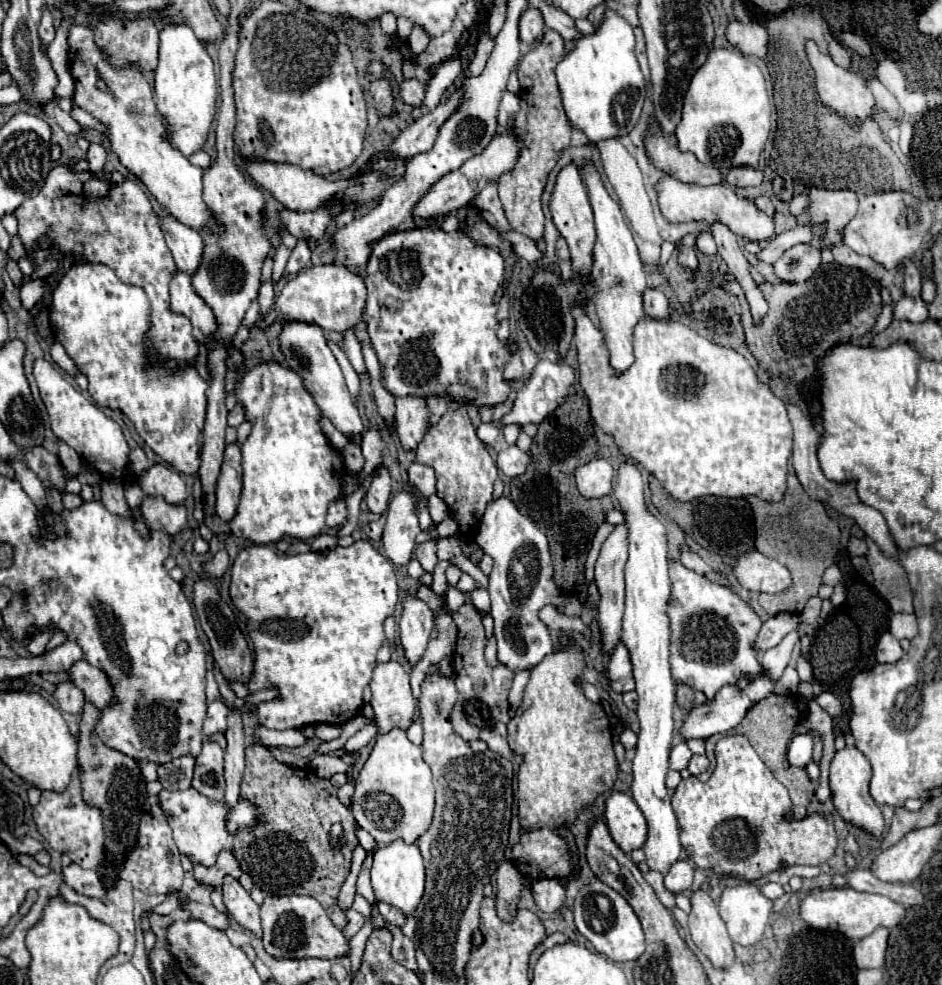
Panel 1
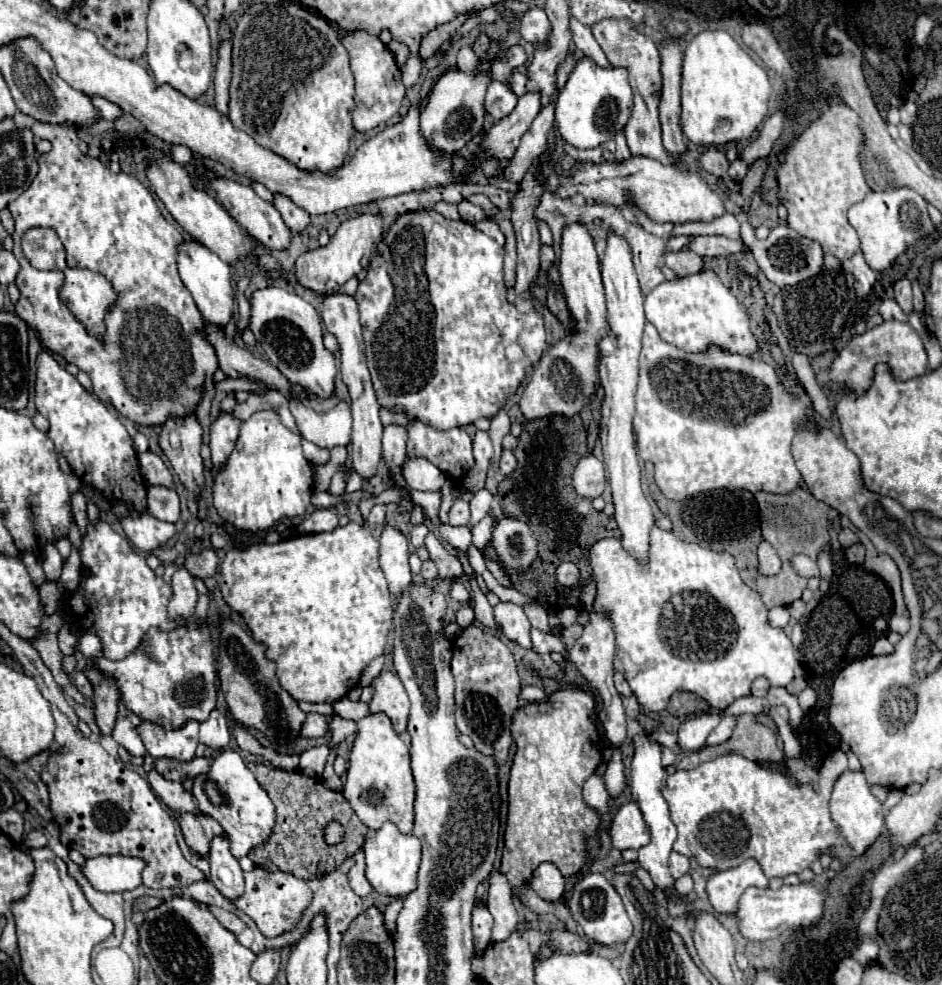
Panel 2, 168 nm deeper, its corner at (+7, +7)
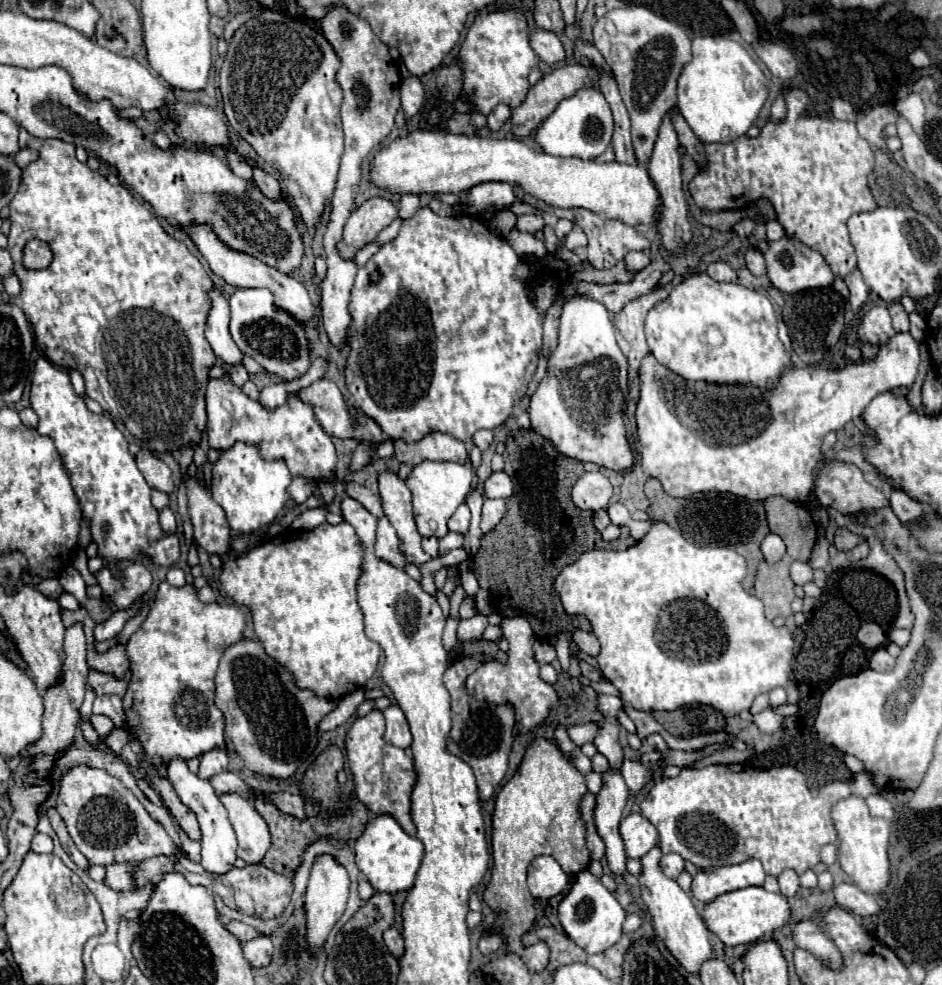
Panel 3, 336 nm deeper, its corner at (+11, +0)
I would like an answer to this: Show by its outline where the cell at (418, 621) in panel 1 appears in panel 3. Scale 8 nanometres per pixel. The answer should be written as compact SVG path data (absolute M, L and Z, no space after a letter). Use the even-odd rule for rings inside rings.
M388 517L378 519L378 531L376 531L376 555L384 561L388 561L394 567L404 567L404 555L400 551L400 539L396 535L396 529L388 521Z

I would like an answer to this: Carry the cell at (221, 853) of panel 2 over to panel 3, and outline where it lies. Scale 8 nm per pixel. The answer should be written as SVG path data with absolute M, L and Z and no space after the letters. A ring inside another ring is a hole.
M172 759L168 765L166 765L166 771L168 771L168 779L172 781L180 801L192 809L196 813L196 819L198 819L198 825L202 829L202 867L210 873L226 873L228 869L234 867L234 861L236 861L236 835L234 835L234 829L228 821L228 811L224 809L218 793L214 791L214 787L208 783L208 781L202 781L198 779L198 775L190 773L188 767L186 767L186 761L184 759Z

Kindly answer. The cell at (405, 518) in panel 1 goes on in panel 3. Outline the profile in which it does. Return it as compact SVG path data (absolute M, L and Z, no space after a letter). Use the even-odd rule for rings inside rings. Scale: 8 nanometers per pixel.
M422 461L412 469L412 473L406 479L408 489L412 491L412 505L414 505L414 519L418 525L418 531L424 537L436 537L442 539L448 533L446 521L456 511L460 503L464 503L466 495L472 489L474 481L474 469L470 465L462 463L436 463L436 461Z

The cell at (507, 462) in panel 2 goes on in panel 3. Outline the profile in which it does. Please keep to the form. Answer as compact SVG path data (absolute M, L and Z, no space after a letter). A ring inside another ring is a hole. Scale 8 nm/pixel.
M504 471L492 473L484 483L484 497L486 499L498 499L498 497L510 497L514 491L510 477Z

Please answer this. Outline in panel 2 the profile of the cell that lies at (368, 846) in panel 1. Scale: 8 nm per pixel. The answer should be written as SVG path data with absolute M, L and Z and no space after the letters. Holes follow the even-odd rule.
M362 848L354 854L354 864L352 864L352 868L348 870L348 882L350 882L352 890L354 890L358 896L362 896L362 898L372 890L370 882L368 882L366 876L364 876L364 852L362 852Z

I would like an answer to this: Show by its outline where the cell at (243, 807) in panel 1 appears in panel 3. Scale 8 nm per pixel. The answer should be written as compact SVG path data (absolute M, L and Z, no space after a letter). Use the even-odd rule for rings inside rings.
M236 793L220 795L220 799L230 813L230 823L238 837L238 857L248 865L258 865L272 845L266 821L250 801Z

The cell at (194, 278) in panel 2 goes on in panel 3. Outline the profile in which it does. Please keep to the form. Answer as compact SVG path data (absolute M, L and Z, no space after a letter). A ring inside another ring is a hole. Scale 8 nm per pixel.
M214 289L210 293L212 309L206 323L206 339L214 351L214 355L226 363L226 365L242 365L242 351L236 347L236 343L230 337L228 321L230 321L230 309L228 299L220 293L220 289Z

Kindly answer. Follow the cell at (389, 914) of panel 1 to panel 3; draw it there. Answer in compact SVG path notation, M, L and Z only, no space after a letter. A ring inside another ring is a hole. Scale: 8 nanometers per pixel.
M390 927L390 929L384 933L384 943L386 943L388 951L400 961L400 957L404 955L404 939L402 939L402 935L398 933L396 927Z

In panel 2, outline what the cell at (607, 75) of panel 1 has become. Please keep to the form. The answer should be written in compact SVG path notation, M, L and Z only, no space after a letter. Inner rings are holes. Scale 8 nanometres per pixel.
M588 56L576 60L564 88L556 100L556 130L576 148L596 148L602 142L614 138L622 130L632 112L632 88L628 84L628 68L596 66Z

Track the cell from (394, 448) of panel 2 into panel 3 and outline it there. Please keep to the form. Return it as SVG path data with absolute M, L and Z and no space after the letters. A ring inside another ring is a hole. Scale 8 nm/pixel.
M386 471L378 479L380 497L384 505L384 515L396 529L400 537L400 551L406 557L406 563L420 567L432 557L422 551L422 535L416 529L412 513L412 493L406 483L392 471Z

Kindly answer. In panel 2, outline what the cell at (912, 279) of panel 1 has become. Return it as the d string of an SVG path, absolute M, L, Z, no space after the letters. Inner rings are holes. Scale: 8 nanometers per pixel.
M900 278L894 284L894 294L896 294L896 302L904 308L904 312L912 312L912 288L910 288L910 280L908 278Z

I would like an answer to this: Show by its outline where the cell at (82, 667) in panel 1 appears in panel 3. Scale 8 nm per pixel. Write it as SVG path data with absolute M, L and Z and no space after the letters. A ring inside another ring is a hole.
M164 581L156 589L154 603L144 623L136 633L132 633L126 643L130 657L130 685L124 697L126 731L142 743L144 751L148 757L152 757L156 767L162 767L176 757L188 761L194 757L198 759L206 751L226 747L224 717L222 711L214 705L214 677L224 649L244 639L244 627L246 617L236 603L202 603L196 597L192 585L172 587Z

